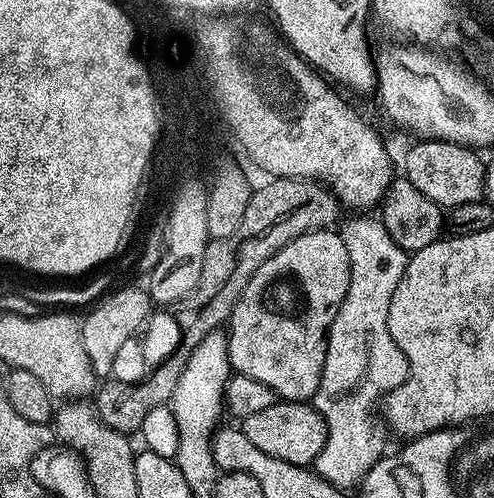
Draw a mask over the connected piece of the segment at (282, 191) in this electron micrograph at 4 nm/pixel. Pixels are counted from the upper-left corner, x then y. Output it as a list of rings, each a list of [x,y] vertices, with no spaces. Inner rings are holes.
[[[299,176],[270,178],[267,181],[263,188],[255,187],[251,191],[246,215],[250,218],[255,216],[256,219],[263,220],[264,223],[270,225],[263,232],[250,233],[243,231],[238,234],[238,244],[234,248],[234,260],[232,260],[230,276],[226,276],[224,282],[216,284],[218,290],[194,288],[193,292],[190,293],[192,302],[200,302],[198,304],[198,320],[200,320],[202,308],[206,306],[204,302],[210,302],[214,292],[218,292],[216,300],[226,298],[228,304],[234,308],[244,290],[244,286],[248,282],[248,278],[252,278],[254,271],[264,262],[268,262],[268,258],[272,258],[272,254],[276,254],[281,248],[288,246],[288,242],[292,242],[304,234],[329,229],[333,225],[330,223],[334,219],[336,219],[335,221],[339,219],[339,202],[325,184],[317,180],[302,180]],[[224,294],[228,294],[228,296],[224,296]]]

